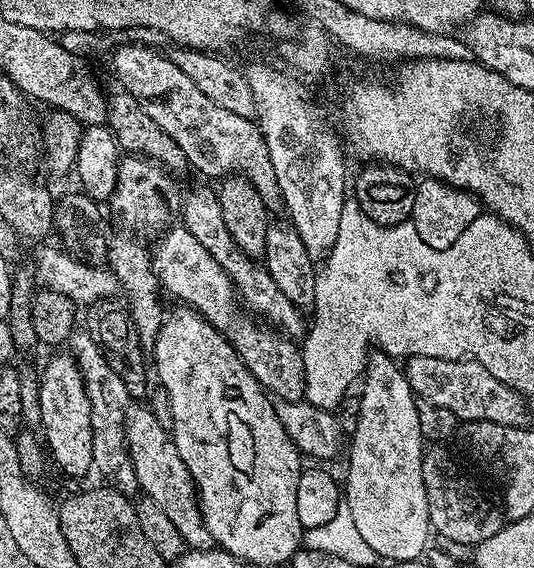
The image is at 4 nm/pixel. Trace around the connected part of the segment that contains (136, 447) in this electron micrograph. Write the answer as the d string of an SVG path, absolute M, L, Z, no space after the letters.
M132 404L124 416L124 435L128 441L128 458L134 468L137 487L150 500L154 500L170 516L174 528L184 537L185 547L193 550L207 550L210 546L208 530L200 515L200 503L195 482L192 481L186 464L178 456L169 431L164 430L144 404Z

